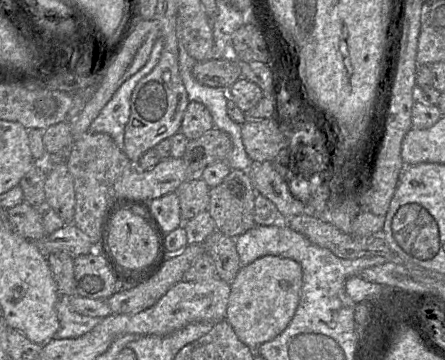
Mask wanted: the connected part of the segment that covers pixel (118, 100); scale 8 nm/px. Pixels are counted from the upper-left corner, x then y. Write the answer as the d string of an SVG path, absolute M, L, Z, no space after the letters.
M159 37L151 50L146 64L129 77L113 94L97 117L91 122L88 131L108 134L117 146L124 149L124 130L130 116L130 98L136 84L158 64L164 48L163 37Z

